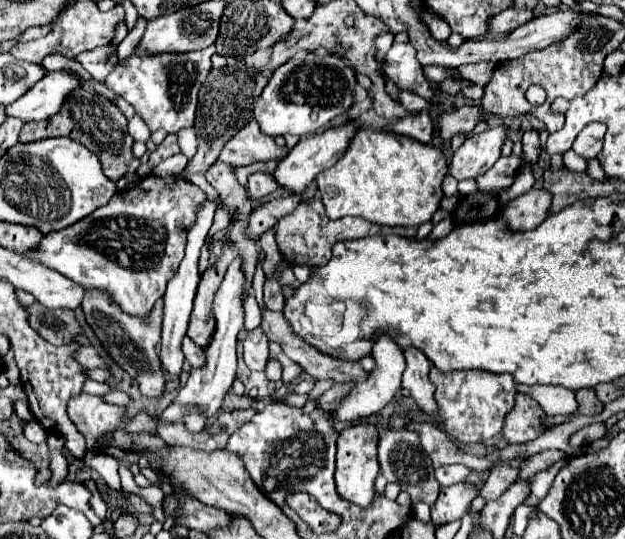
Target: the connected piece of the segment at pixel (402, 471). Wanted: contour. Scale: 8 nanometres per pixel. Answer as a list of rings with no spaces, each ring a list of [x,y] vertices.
[[[386,428],[378,438],[378,462],[380,472],[388,478],[388,482],[402,482],[402,490],[406,490],[412,502],[434,504],[440,492],[440,484],[434,478],[434,466],[430,456],[420,444],[420,434],[414,430],[390,430]]]

